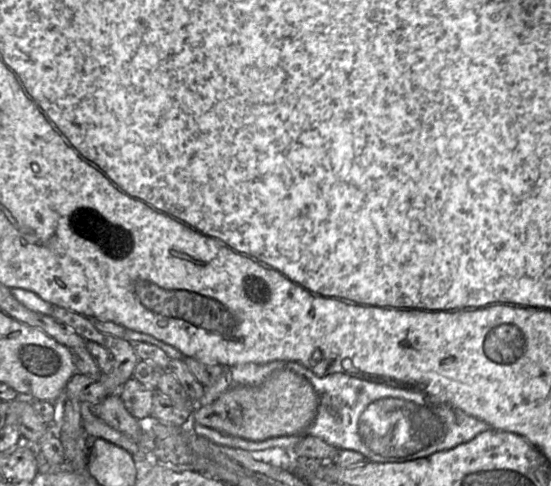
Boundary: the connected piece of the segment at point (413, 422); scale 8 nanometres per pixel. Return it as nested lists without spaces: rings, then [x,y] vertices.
[[[295,364],[304,369],[304,379],[310,382],[318,397],[317,414],[305,434],[315,436],[337,449],[359,452],[368,461],[397,463],[425,458],[436,452],[447,451],[467,443],[480,433],[492,429],[486,422],[463,410],[411,388],[342,373],[317,376],[301,364]]]

